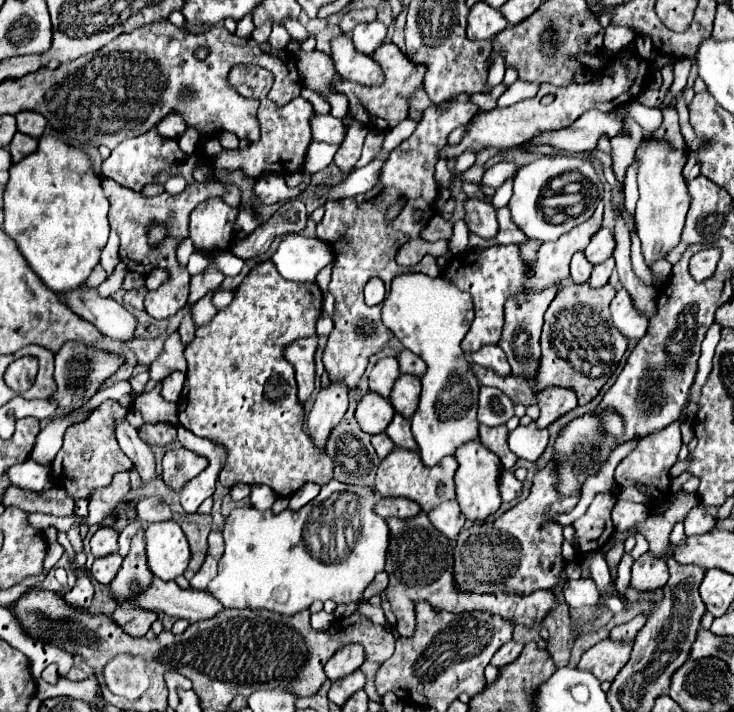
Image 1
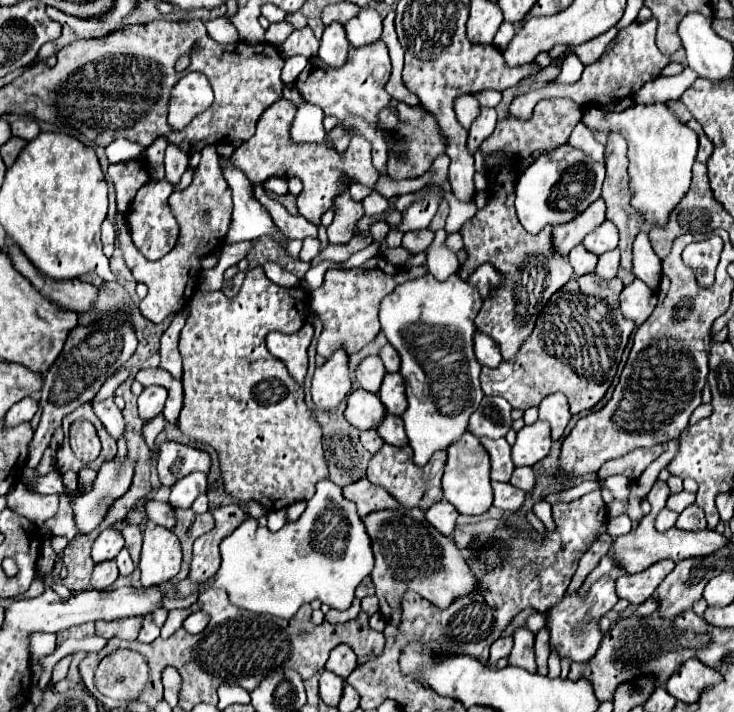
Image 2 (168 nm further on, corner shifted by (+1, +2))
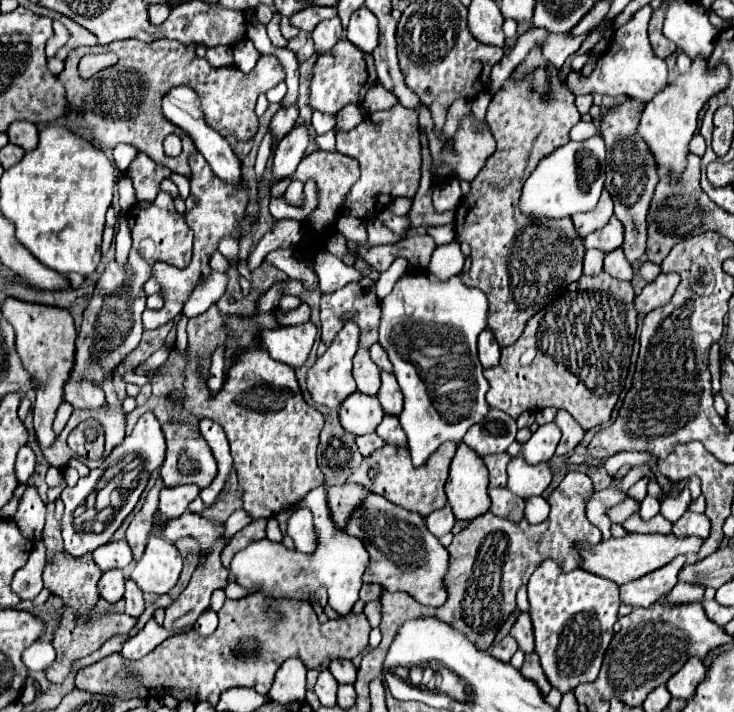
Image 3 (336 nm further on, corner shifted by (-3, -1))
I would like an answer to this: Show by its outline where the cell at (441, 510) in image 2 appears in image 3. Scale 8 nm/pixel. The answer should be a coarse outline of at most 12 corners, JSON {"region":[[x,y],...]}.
{"region":[[449,505],[433,511],[427,521],[435,537],[447,535],[455,525]]}

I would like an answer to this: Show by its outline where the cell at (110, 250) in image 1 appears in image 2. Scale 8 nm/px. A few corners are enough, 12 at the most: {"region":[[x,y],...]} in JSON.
{"region":[[106,218],[101,225],[101,242],[113,244],[116,230]]}

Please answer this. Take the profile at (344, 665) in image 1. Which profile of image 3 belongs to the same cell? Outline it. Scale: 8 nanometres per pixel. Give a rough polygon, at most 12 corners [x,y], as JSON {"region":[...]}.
{"region":[[347,659],[329,663],[339,683],[355,683],[357,669]]}

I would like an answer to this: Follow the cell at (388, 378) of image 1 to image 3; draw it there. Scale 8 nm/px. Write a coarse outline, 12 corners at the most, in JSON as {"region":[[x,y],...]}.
{"region":[[365,349],[355,359],[357,391],[377,395],[381,369]]}

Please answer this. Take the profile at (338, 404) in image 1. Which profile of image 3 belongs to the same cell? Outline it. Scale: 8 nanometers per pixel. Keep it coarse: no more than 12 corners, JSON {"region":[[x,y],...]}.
{"region":[[347,323],[307,373],[317,405],[355,393],[359,327]]}

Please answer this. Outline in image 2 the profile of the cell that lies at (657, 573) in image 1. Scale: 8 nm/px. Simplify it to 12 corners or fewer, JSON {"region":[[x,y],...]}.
{"region":[[657,562],[617,578],[617,596],[631,604],[651,598],[675,562]]}

